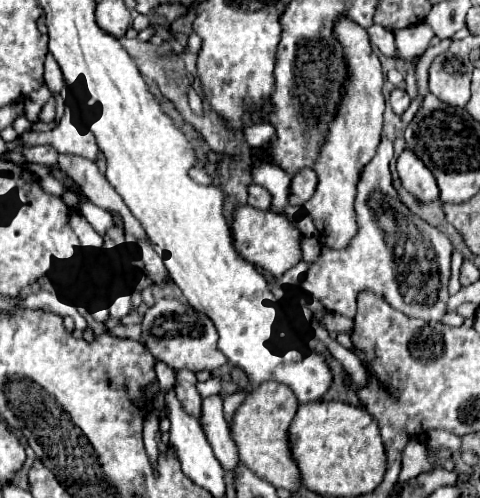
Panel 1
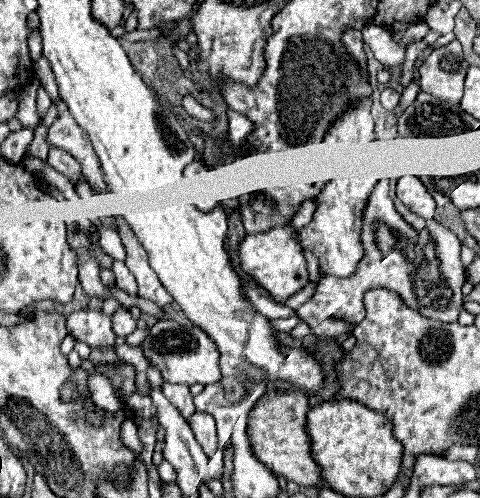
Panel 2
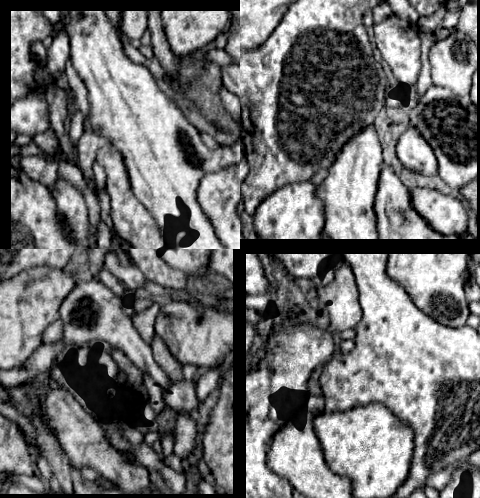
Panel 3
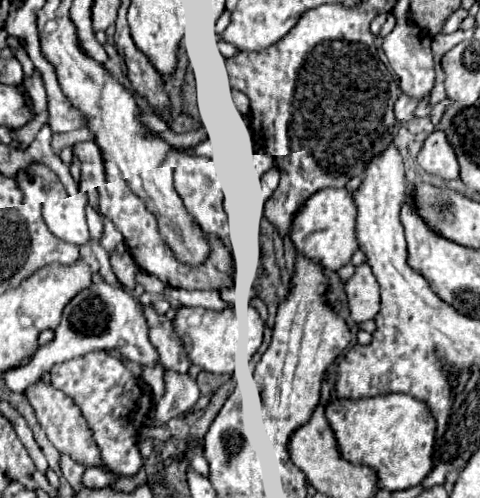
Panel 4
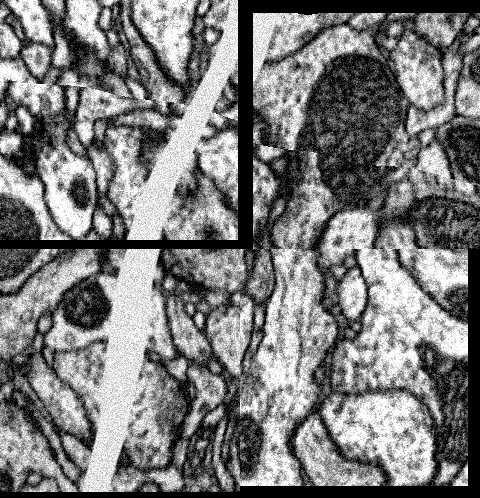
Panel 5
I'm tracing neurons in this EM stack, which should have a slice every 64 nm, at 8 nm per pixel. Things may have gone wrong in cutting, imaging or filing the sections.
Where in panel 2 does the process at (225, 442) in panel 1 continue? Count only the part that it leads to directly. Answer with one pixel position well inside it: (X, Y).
(204, 425)

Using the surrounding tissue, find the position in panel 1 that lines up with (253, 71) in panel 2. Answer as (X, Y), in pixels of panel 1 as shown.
(262, 74)

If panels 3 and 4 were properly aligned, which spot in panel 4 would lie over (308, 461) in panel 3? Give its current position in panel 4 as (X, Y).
(318, 454)

